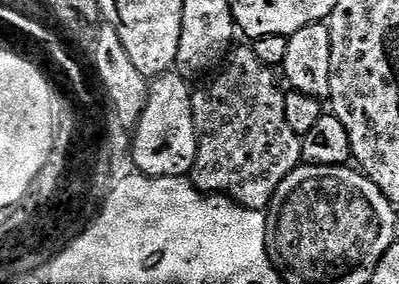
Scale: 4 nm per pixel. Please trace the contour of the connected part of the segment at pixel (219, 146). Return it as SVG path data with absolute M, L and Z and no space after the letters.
M234 47L229 52L227 63L214 75L213 85L205 93L194 95L193 117L197 120L197 164L191 179L200 192L228 196L244 208L268 209L269 199L281 188L281 183L303 160L303 140L291 128L285 109L286 89L277 81L278 73L268 68L254 54L252 47Z

